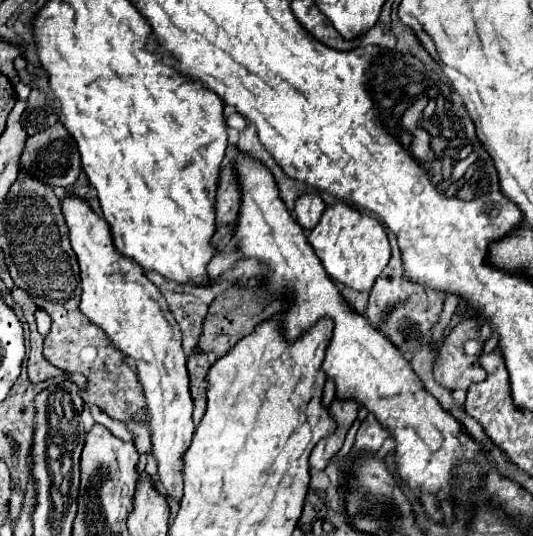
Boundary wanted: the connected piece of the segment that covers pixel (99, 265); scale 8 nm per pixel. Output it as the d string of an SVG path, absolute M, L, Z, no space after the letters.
M66 191L62 195L62 213L68 225L70 233L70 245L78 257L80 265L80 279L82 279L82 301L80 309L84 315L98 327L104 329L108 339L114 343L116 349L120 349L124 355L130 355L138 365L138 379L144 389L146 405L148 405L148 427L152 431L152 453L158 459L158 475L162 481L164 491L168 495L180 499L182 497L182 469L180 469L180 457L184 455L182 445L190 445L194 435L194 423L192 423L192 397L188 387L188 373L186 373L186 355L182 351L182 333L176 325L176 319L172 317L166 299L158 291L158 287L146 279L142 269L116 253L112 245L112 237L108 233L108 223L100 219L88 205L84 197L76 197L74 193Z

